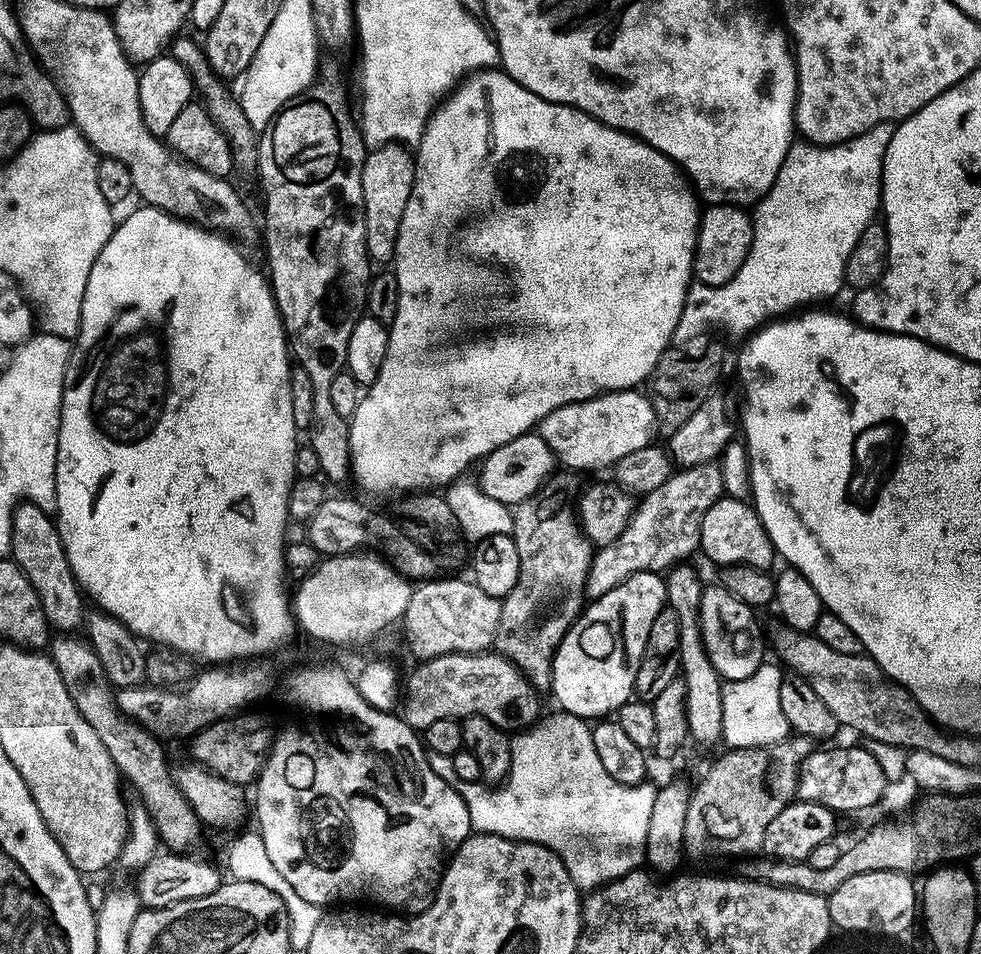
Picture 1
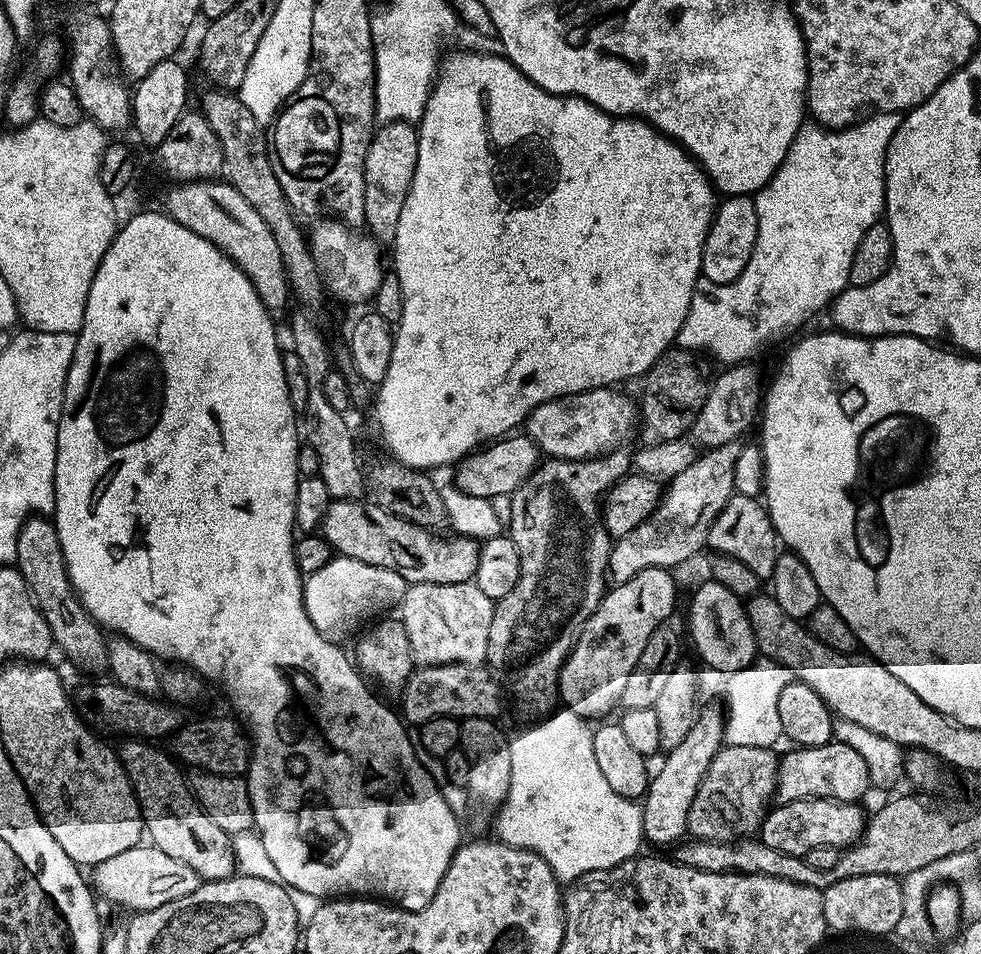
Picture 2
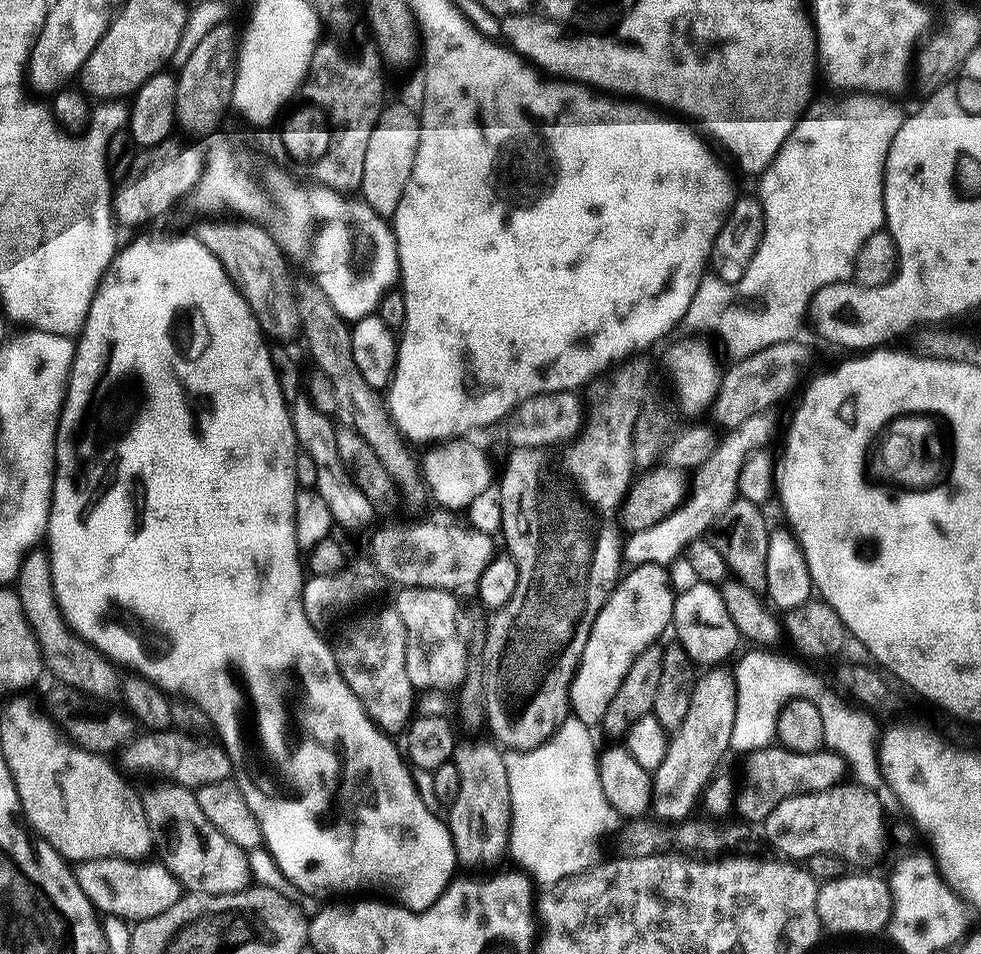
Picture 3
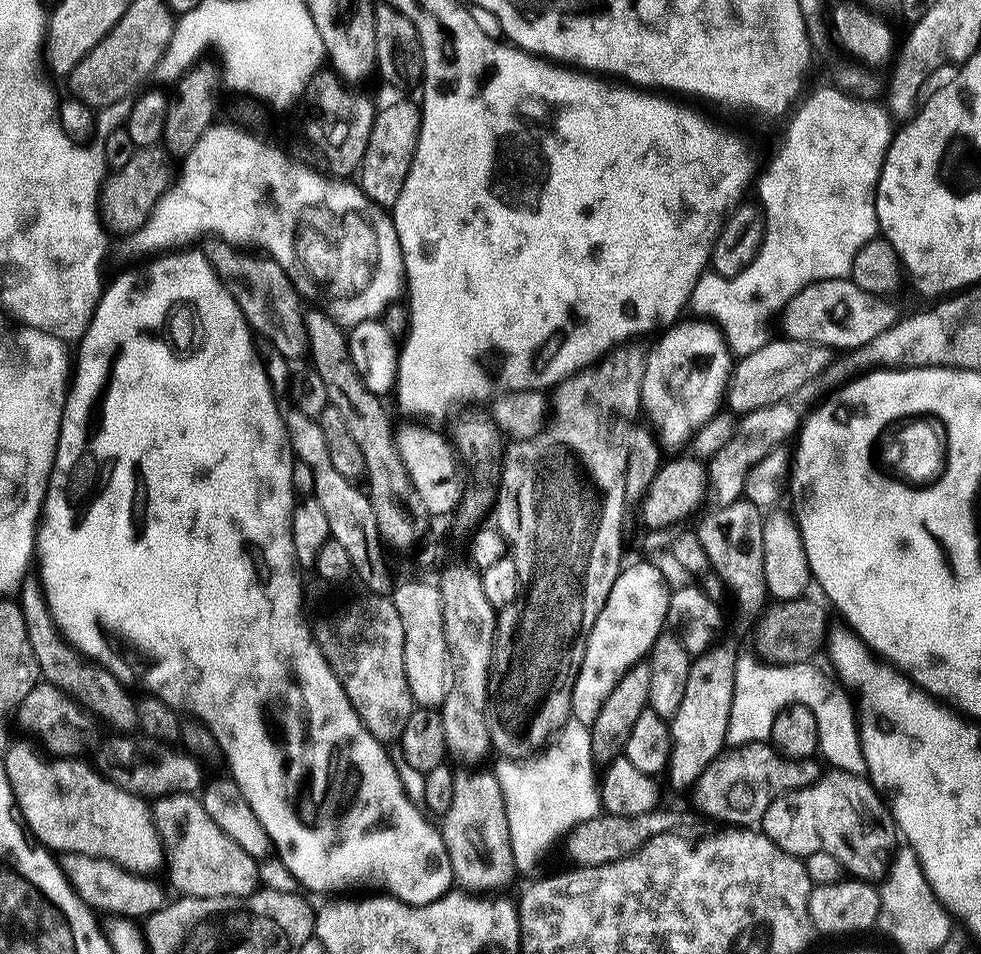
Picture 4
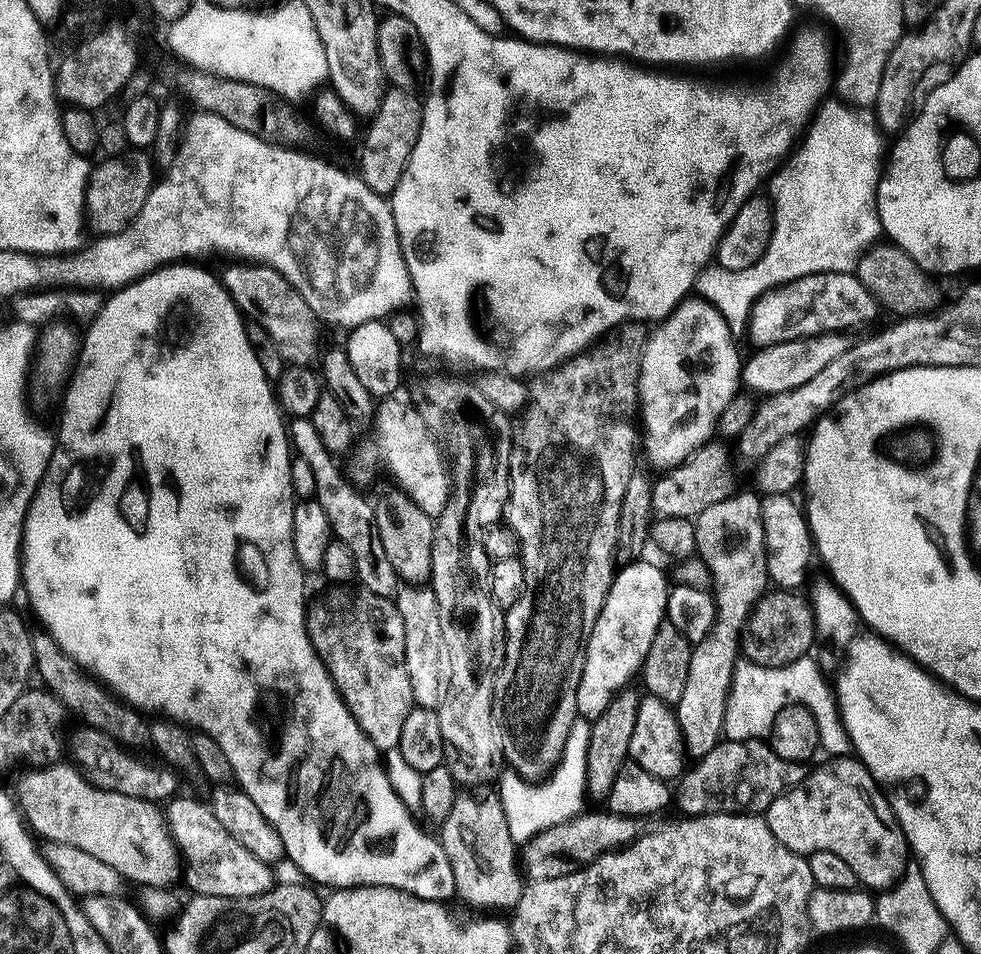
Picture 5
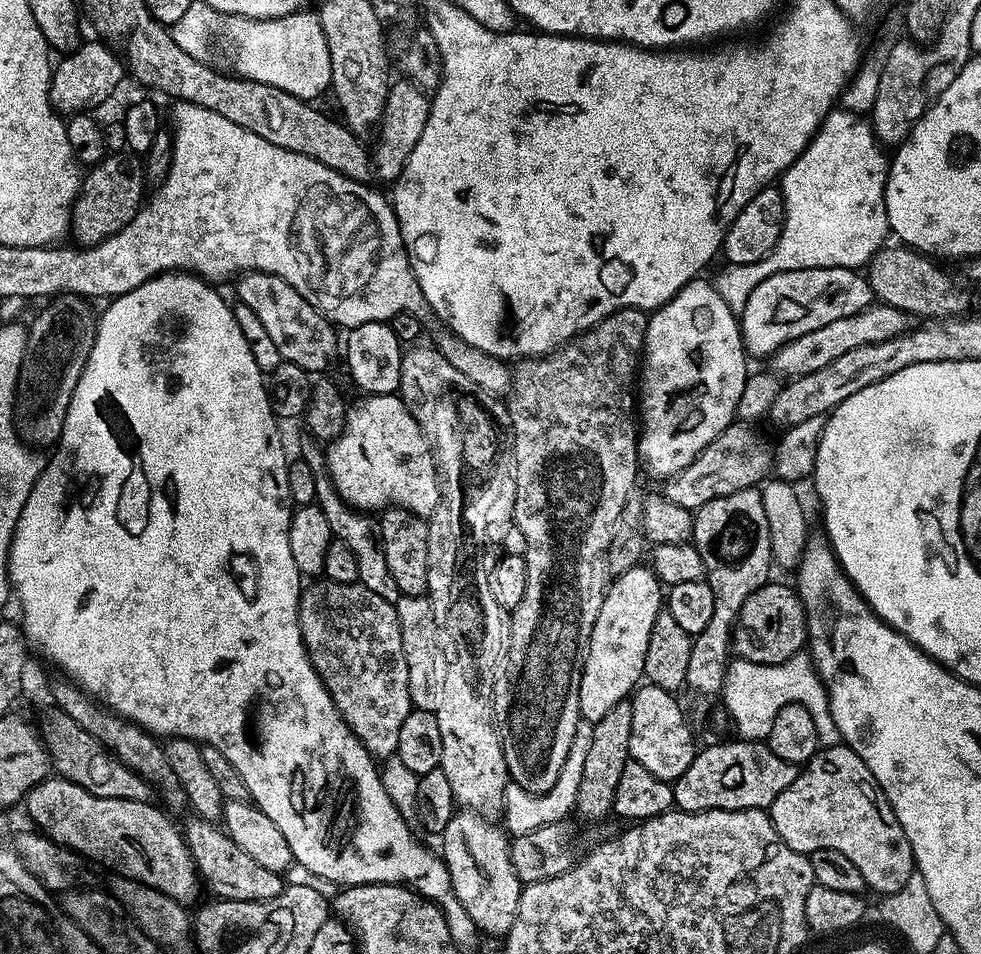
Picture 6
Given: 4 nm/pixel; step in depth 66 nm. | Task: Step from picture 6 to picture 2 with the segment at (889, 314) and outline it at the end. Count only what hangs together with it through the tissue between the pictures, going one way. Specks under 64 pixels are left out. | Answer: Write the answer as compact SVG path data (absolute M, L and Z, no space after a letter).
M748 362L733 363L725 367L728 369L716 381L711 381L708 396L690 429L691 439L701 449L735 444L751 424L753 427L757 423L758 413L762 408L762 380L760 384L760 376L752 366Z

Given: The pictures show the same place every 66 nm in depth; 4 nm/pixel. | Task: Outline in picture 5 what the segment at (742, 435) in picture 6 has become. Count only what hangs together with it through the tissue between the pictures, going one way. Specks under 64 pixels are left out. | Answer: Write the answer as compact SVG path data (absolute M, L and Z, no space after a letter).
M723 443L702 444L688 459L681 464L669 467L668 473L652 485L652 510L661 521L668 519L686 519L699 516L700 512L714 502L723 500L729 495L728 476L725 469L728 466L728 456L724 453Z

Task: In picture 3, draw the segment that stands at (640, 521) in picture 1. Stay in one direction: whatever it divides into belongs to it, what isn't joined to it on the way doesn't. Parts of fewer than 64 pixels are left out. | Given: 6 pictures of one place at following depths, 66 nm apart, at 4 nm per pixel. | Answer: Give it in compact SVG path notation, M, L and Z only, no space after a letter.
M771 411L754 414L754 418L748 418L742 422L742 426L731 429L728 436L717 443L716 449L700 468L696 469L690 480L690 491L684 497L684 503L679 504L673 512L662 522L650 526L641 532L633 532L623 541L622 556L629 565L638 564L663 564L671 565L671 560L676 560L704 531L711 529L724 515L724 511L731 506L736 499L740 487L738 478L742 474L742 466L750 454L759 452L769 447L772 440L772 431L776 424L772 421Z

